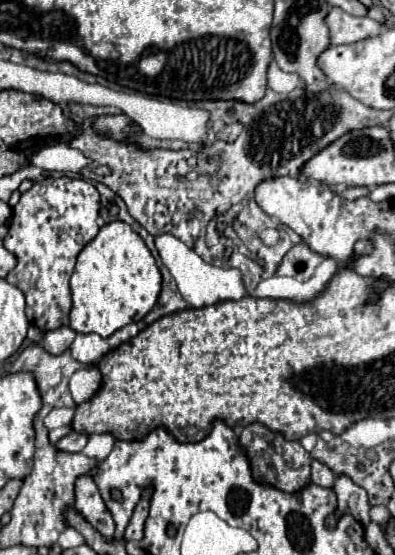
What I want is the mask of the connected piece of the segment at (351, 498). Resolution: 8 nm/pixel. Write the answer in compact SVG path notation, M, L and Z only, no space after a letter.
M339 475L335 479L333 489L337 493L337 509L327 517L326 526L335 527L343 513L353 515L357 521L367 525L369 523L369 501L367 501L365 489L357 487L347 475Z

